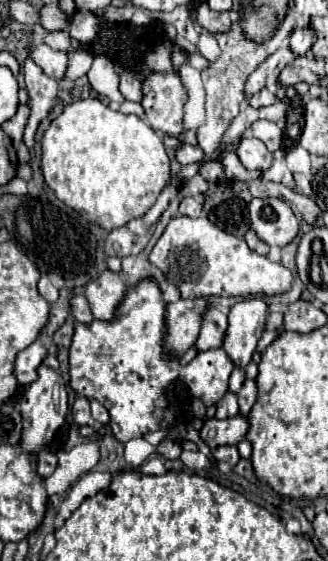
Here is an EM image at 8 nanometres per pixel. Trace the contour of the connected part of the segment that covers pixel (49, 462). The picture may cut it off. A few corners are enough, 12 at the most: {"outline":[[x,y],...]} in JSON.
{"outline":[[48,450],[36,452],[36,470],[50,476],[56,468],[56,456]]}

